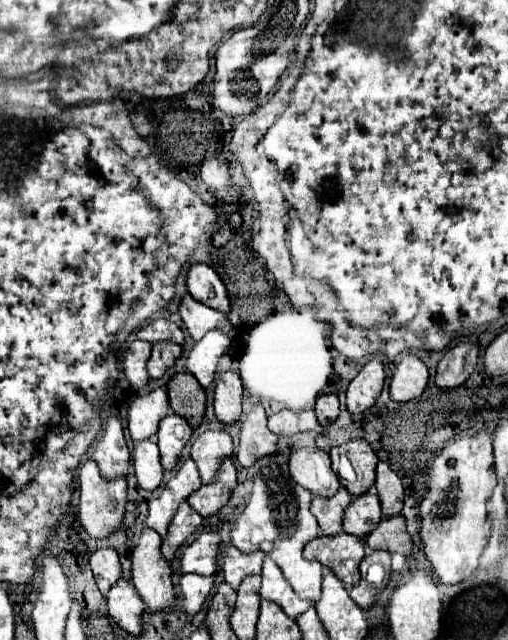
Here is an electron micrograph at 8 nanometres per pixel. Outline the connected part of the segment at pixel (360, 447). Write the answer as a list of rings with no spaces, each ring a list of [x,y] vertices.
[[[356,439],[356,441],[350,441],[342,447],[338,447],[340,453],[344,453],[356,473],[356,481],[346,481],[346,479],[340,479],[340,483],[344,485],[346,491],[352,493],[352,497],[360,497],[362,493],[368,493],[368,489],[374,485],[374,479],[376,479],[376,463],[378,463],[378,457],[376,453],[372,451],[372,447],[362,441],[362,439]]]

